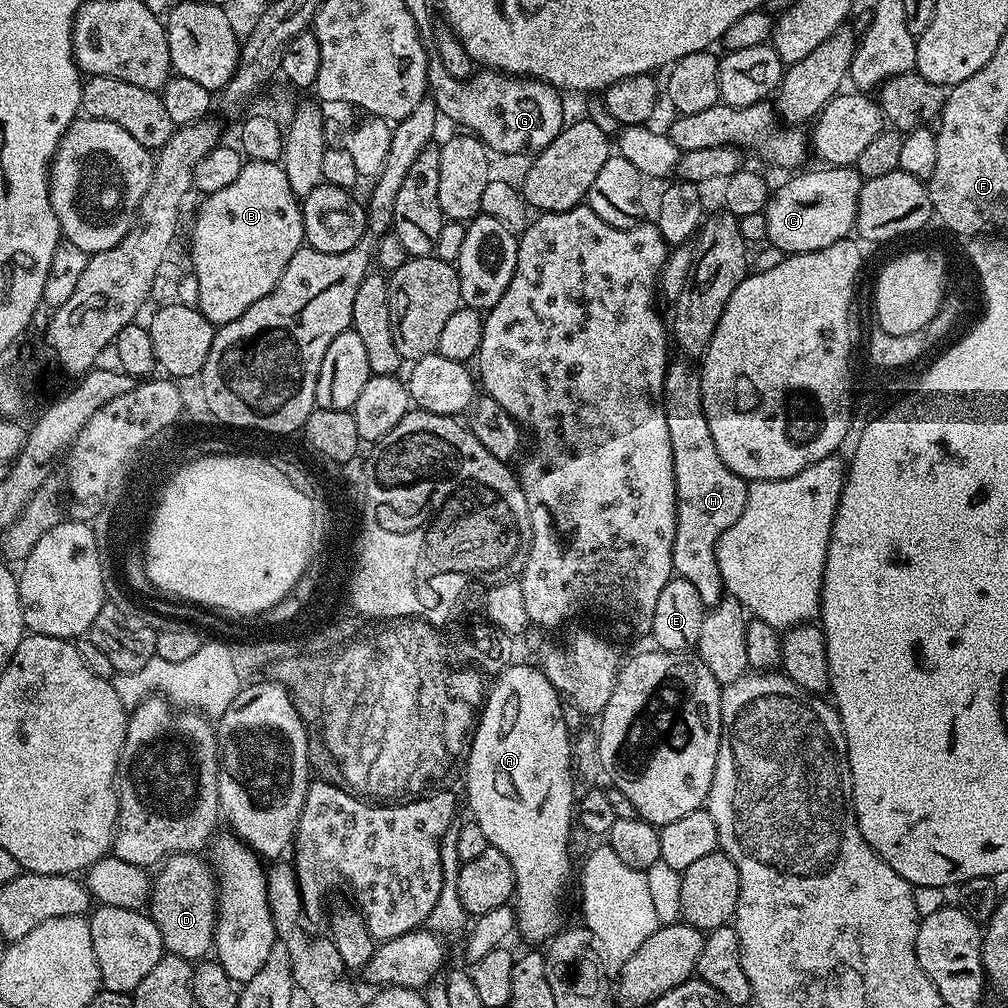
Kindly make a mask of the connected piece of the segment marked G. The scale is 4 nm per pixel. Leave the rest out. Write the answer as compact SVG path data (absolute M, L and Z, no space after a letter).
M431 51L428 55L427 80L429 97L433 98L439 113L442 113L445 119L447 116L450 121L464 127L461 129L479 137L489 150L499 153L539 150L549 145L563 128L561 93L552 84L542 80L534 80L531 77L512 77L495 70L477 71L468 80L454 79L445 72L436 51Z

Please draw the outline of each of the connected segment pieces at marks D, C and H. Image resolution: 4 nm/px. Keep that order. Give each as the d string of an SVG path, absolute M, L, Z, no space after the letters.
M179 852L163 861L158 871L151 881L150 915L162 934L165 953L185 958L207 957L213 951L216 938L218 899L211 863L195 852Z
M815 166L809 172L797 171L780 189L771 193L768 207L764 209L766 218L767 243L772 243L780 254L795 254L798 252L813 252L826 246L834 246L834 242L849 239L856 226L856 211L858 210L858 194L862 177L856 173L855 167L834 168L831 166Z
M684 358L673 359L664 379L664 417L670 430L670 450L674 454L676 487L676 529L672 547L672 570L679 579L698 590L705 609L712 609L726 596L722 574L718 570L716 547L722 534L746 510L749 481L742 479L718 454L702 406L700 374Z

